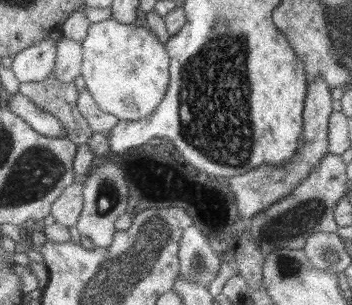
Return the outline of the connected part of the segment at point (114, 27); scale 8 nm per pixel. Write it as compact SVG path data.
M115 19L90 23L87 36L81 43L82 69L80 74L85 80L86 89L103 112L130 122L147 118L155 112L170 83L169 56L167 56L165 46L157 38L158 36L149 32L149 29L136 26L135 23L123 24Z

